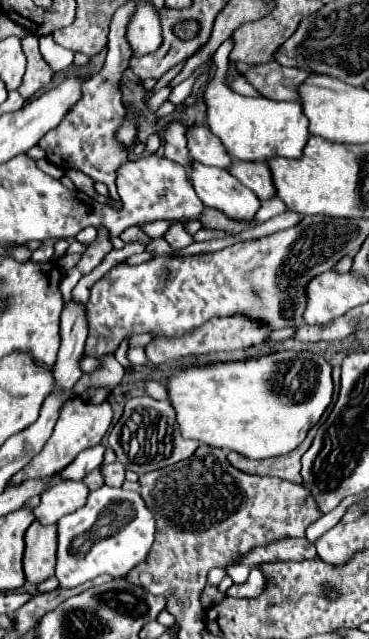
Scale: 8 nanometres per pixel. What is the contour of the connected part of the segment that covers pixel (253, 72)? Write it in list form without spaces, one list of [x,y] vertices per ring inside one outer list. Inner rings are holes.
[[[276,61],[254,65],[246,73],[246,81],[252,83],[264,97],[274,101],[300,101],[298,87],[310,73],[304,69],[282,67]]]

